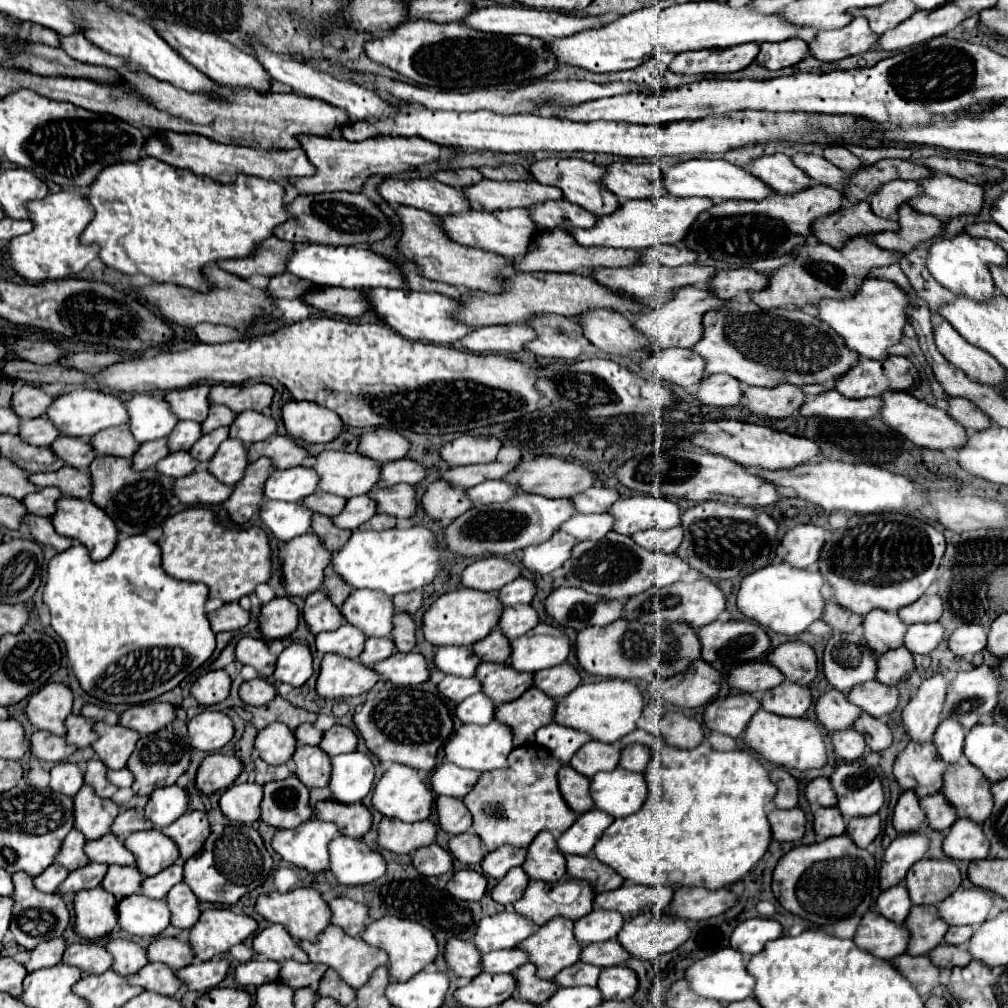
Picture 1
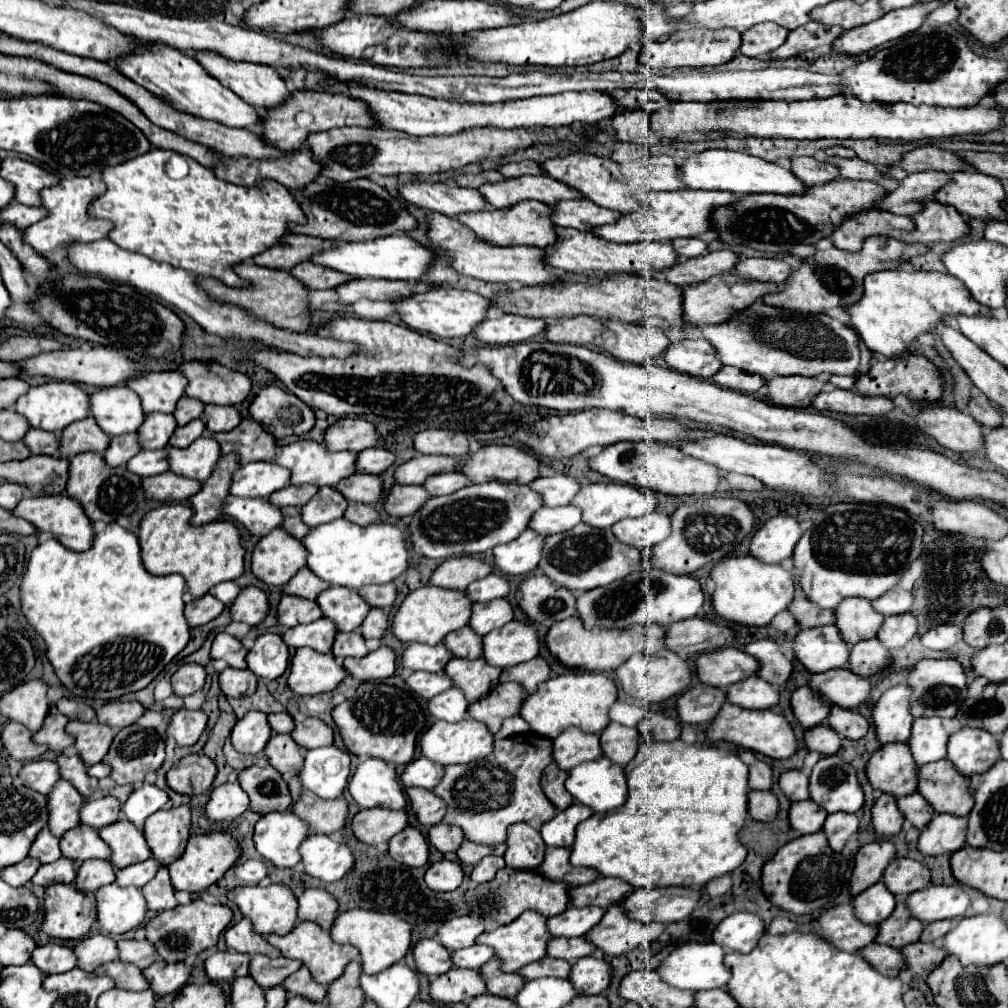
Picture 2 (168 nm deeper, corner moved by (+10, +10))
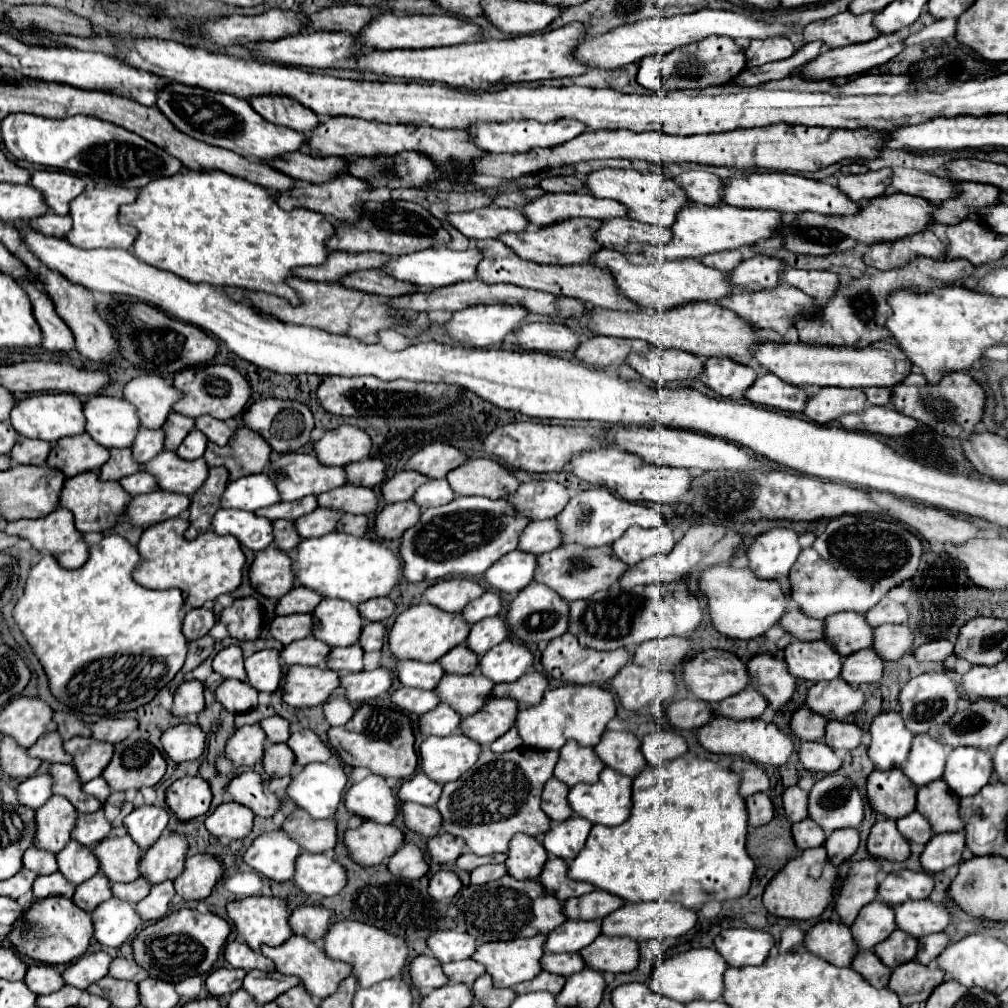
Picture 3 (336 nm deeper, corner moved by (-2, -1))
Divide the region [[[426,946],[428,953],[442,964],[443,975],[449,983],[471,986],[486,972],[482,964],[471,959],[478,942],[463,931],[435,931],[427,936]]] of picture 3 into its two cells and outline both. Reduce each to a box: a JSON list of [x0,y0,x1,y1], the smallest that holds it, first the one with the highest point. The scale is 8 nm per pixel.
[[426,930,478,964],[442,958,486,986]]

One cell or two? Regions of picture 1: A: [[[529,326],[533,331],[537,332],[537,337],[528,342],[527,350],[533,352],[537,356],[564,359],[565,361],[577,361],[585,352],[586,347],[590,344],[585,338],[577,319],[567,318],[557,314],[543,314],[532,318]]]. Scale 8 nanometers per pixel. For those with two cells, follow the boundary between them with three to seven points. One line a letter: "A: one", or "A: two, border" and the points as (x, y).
A: one

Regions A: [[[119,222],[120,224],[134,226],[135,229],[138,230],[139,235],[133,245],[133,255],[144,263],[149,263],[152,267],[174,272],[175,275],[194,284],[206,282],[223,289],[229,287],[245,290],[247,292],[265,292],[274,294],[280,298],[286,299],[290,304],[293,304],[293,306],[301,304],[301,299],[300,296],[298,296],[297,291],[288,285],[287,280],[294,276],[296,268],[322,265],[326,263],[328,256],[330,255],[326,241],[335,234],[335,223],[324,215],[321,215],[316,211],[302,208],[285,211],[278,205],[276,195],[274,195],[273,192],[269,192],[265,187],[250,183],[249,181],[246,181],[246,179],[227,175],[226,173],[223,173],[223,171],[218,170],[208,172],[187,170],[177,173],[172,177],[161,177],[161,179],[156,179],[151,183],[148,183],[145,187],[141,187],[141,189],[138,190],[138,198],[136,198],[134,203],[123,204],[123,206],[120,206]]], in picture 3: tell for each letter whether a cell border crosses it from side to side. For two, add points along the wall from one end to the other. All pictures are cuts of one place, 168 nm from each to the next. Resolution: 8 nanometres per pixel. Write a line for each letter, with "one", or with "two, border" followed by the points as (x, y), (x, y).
A: one

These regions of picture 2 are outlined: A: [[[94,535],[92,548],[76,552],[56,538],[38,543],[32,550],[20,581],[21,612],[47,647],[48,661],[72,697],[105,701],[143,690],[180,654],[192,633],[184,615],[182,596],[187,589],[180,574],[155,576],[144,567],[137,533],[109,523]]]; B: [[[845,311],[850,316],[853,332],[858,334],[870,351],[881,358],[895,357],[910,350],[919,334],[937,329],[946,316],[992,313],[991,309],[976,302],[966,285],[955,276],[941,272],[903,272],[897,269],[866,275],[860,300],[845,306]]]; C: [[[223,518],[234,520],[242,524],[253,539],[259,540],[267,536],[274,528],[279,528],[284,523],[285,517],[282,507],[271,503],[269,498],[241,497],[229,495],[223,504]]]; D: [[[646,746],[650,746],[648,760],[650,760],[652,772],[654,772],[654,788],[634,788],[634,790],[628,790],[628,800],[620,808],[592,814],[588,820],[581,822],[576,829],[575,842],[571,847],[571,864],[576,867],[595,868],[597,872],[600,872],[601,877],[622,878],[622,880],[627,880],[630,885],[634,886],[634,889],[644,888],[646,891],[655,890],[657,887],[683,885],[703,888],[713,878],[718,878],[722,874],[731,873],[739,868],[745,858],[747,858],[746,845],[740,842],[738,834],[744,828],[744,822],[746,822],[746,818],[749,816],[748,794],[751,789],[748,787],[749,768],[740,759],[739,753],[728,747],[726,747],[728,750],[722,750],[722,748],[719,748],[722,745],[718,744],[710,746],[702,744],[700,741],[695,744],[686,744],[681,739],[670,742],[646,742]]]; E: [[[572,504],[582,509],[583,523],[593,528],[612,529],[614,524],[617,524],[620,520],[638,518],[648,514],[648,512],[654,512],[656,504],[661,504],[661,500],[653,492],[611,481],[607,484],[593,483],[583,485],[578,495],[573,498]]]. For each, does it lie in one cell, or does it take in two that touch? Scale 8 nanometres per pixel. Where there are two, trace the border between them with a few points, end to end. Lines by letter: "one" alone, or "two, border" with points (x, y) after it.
A: one
B: one
C: one
D: one
E: one

